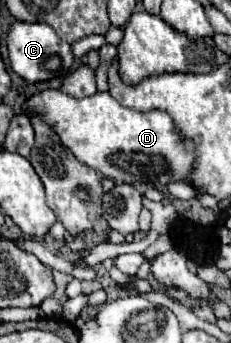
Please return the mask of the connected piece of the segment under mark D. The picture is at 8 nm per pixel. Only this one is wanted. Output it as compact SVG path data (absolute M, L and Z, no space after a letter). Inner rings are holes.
M48 88L30 96L24 102L22 112L30 118L42 116L42 120L46 120L46 124L58 132L62 144L70 148L80 162L116 184L144 182L148 186L166 186L172 180L182 182L190 174L194 144L180 140L172 118L162 110L138 112L118 104L108 92L72 98L62 90Z

